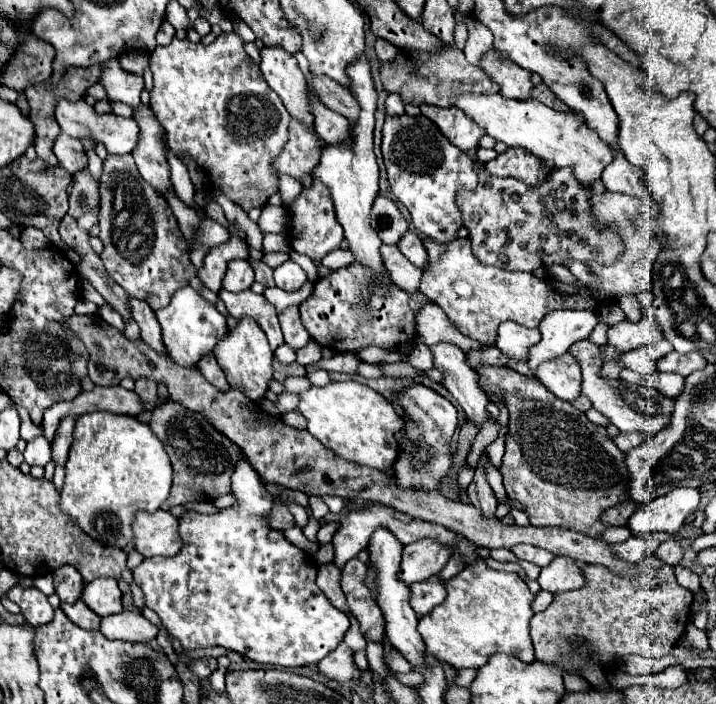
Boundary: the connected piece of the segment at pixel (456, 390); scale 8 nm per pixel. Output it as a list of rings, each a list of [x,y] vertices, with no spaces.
[[[434,344],[430,346],[434,354],[434,368],[438,368],[444,376],[442,386],[458,400],[458,404],[464,408],[466,418],[474,420],[478,426],[484,426],[488,420],[488,396],[480,390],[478,374],[466,366],[464,352],[454,344]]]

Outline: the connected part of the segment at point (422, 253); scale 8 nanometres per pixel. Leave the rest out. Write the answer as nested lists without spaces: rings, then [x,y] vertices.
[[[408,230],[400,240],[398,240],[398,250],[414,264],[414,266],[426,266],[426,250],[420,242],[420,238]]]

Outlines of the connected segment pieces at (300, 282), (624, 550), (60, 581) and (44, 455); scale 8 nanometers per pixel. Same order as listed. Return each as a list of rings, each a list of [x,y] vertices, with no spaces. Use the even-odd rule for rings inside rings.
[[[286,260],[284,264],[280,264],[276,270],[274,270],[274,280],[276,280],[276,286],[286,290],[286,292],[296,292],[304,286],[304,282],[308,280],[304,270],[292,262],[292,260]]]
[[[630,536],[626,542],[614,544],[614,554],[626,562],[640,562],[646,556],[644,536]]]
[[[62,566],[62,568],[54,570],[52,578],[54,578],[56,594],[60,596],[62,602],[74,604],[76,600],[80,600],[80,594],[82,594],[82,588],[84,588],[84,580],[78,574],[78,570],[74,570],[72,566]]]
[[[38,436],[26,444],[24,462],[30,466],[46,466],[50,462],[50,442],[44,436]]]

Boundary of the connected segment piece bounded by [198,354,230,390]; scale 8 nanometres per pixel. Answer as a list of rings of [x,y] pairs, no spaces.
[[[208,354],[204,360],[200,360],[198,370],[200,370],[202,376],[204,376],[212,386],[216,386],[218,390],[228,390],[228,388],[230,388],[230,384],[226,382],[226,376],[224,376],[224,372],[222,372],[222,368],[218,366],[218,362],[216,362],[216,358],[214,358],[212,354]]]

